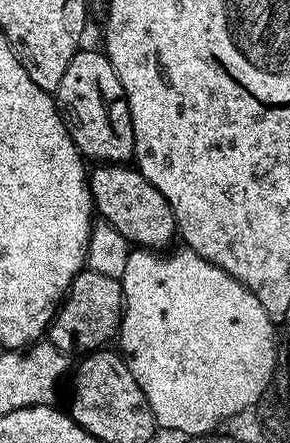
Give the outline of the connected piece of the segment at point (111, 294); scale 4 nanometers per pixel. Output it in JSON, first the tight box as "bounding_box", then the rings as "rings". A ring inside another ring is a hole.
{"bounding_box":[47,268,122,355],"rings":[[[84,268],[74,277],[67,296],[56,310],[55,318],[47,332],[47,339],[68,355],[73,355],[75,351],[94,352],[96,349],[104,348],[118,336],[122,313],[122,282],[91,268]]]}

